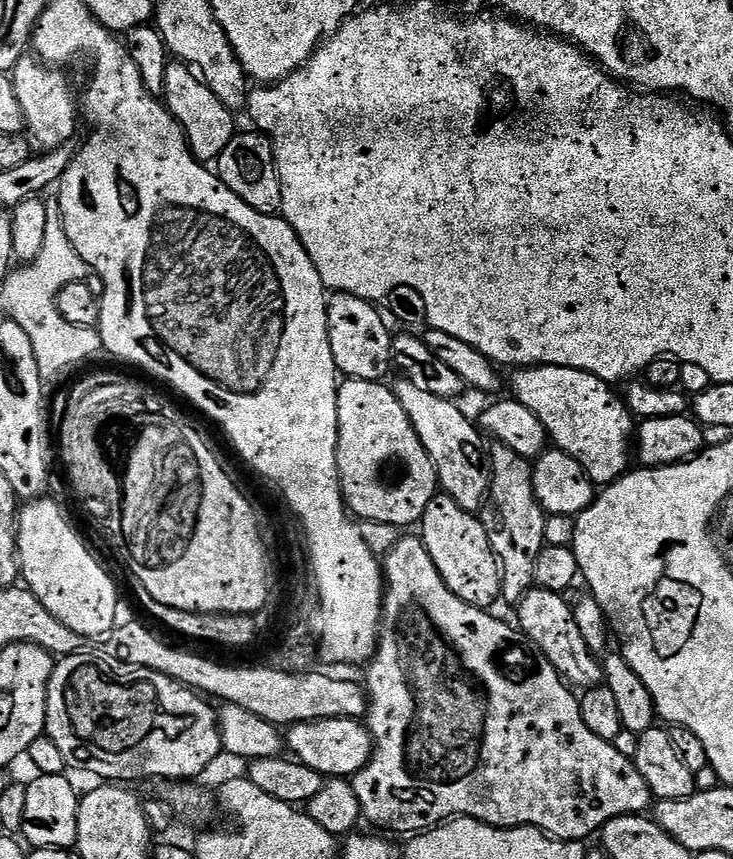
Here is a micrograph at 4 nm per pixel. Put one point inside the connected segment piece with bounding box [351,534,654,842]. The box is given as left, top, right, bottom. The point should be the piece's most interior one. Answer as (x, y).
(468, 718)

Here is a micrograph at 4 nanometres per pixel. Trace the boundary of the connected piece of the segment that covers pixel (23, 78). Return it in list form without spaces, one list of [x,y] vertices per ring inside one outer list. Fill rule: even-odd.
[[[25,54],[10,73],[18,106],[22,106],[26,136],[32,139],[32,152],[36,154],[58,150],[71,141],[76,136],[76,119],[79,121],[82,116],[78,107],[78,92],[64,81],[64,76],[60,72],[63,71],[53,70],[35,55]]]

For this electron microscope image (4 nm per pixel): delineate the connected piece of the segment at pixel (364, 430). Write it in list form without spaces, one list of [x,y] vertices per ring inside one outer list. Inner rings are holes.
[[[345,379],[339,385],[336,401],[338,402],[338,446],[336,447],[336,465],[340,471],[340,491],[344,494],[345,505],[353,517],[359,518],[361,521],[382,522],[383,524],[392,524],[401,530],[407,529],[407,524],[415,525],[422,518],[422,514],[426,510],[426,506],[432,501],[433,496],[438,492],[438,481],[436,479],[436,467],[430,458],[430,454],[426,454],[426,450],[422,446],[422,442],[418,438],[418,434],[414,430],[414,426],[410,422],[410,418],[406,414],[406,410],[402,410],[402,406],[398,402],[395,391],[391,387],[387,388],[387,383],[362,381],[354,379]]]

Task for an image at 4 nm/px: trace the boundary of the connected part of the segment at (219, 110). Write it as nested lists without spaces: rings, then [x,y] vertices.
[[[169,63],[162,103],[182,126],[184,137],[188,140],[188,149],[201,162],[219,161],[226,146],[230,146],[232,137],[237,135],[236,120],[232,117],[235,116],[233,109],[218,102],[218,94],[214,94],[214,90],[210,90],[210,86],[206,86],[186,64]]]

